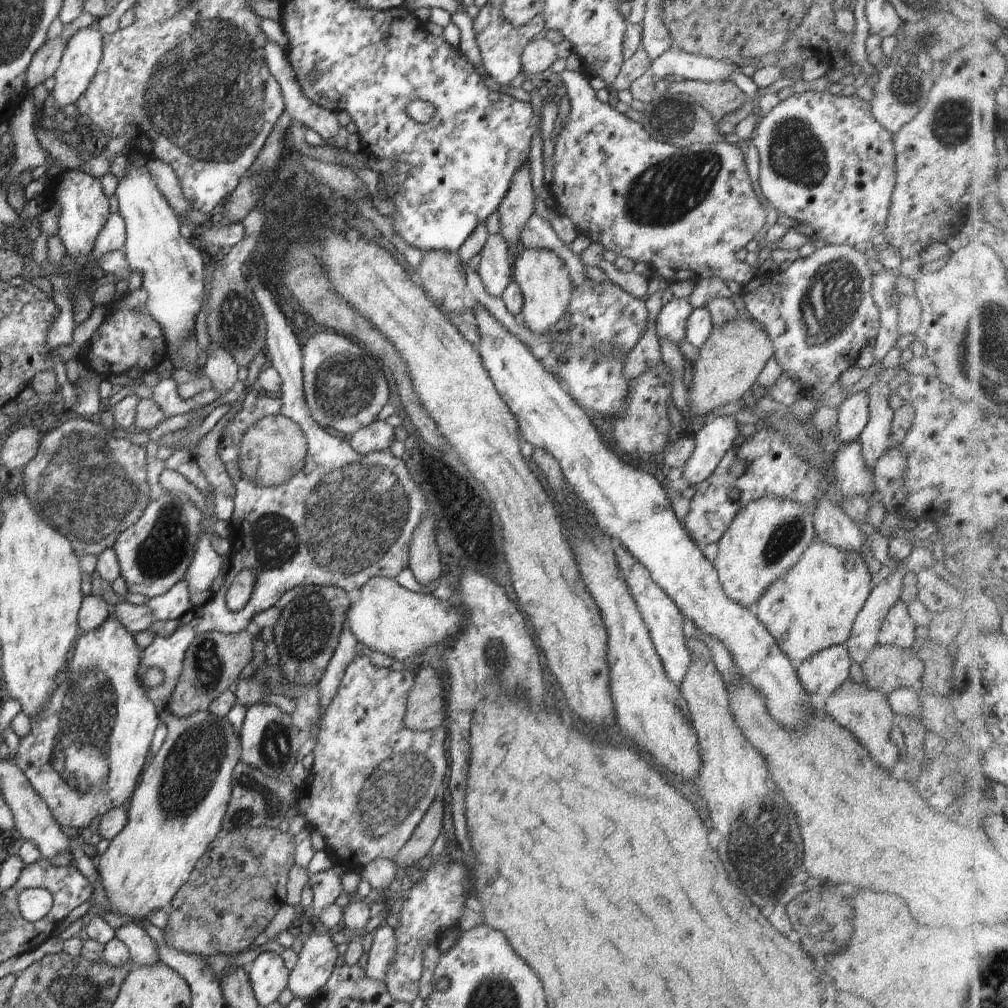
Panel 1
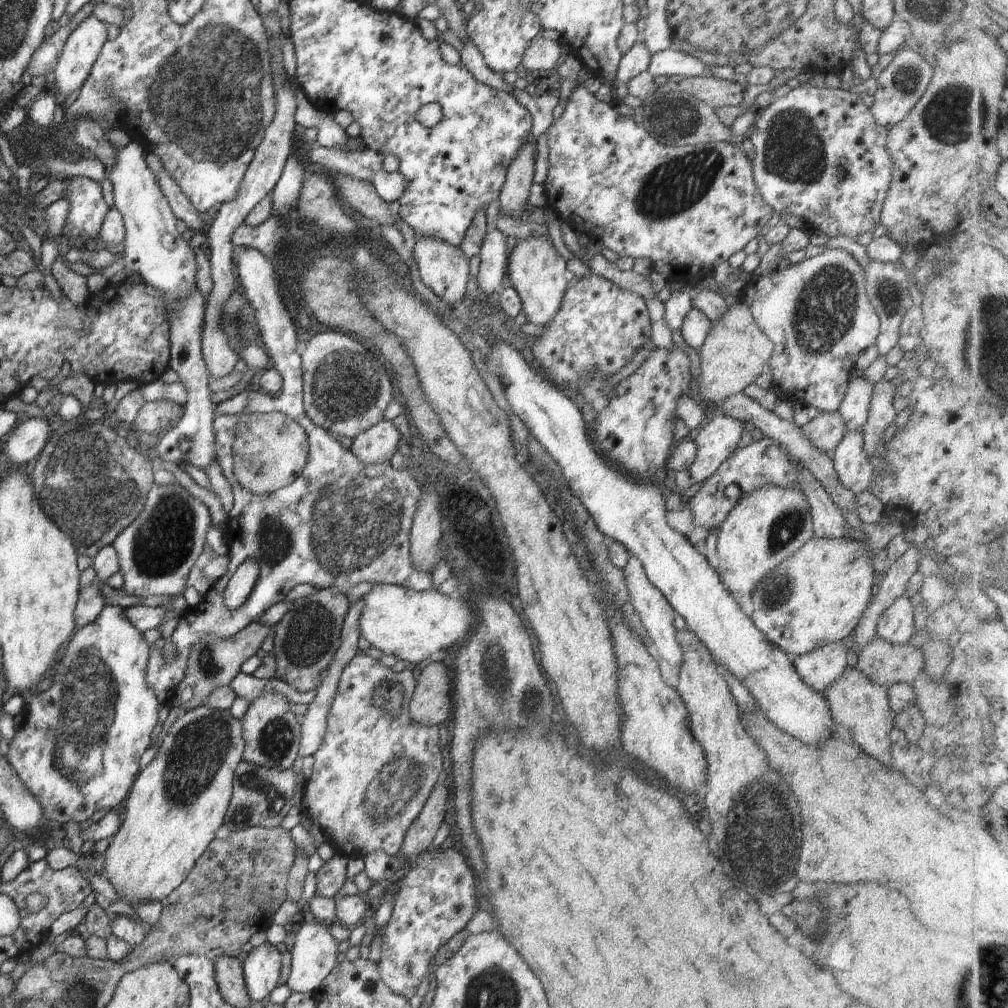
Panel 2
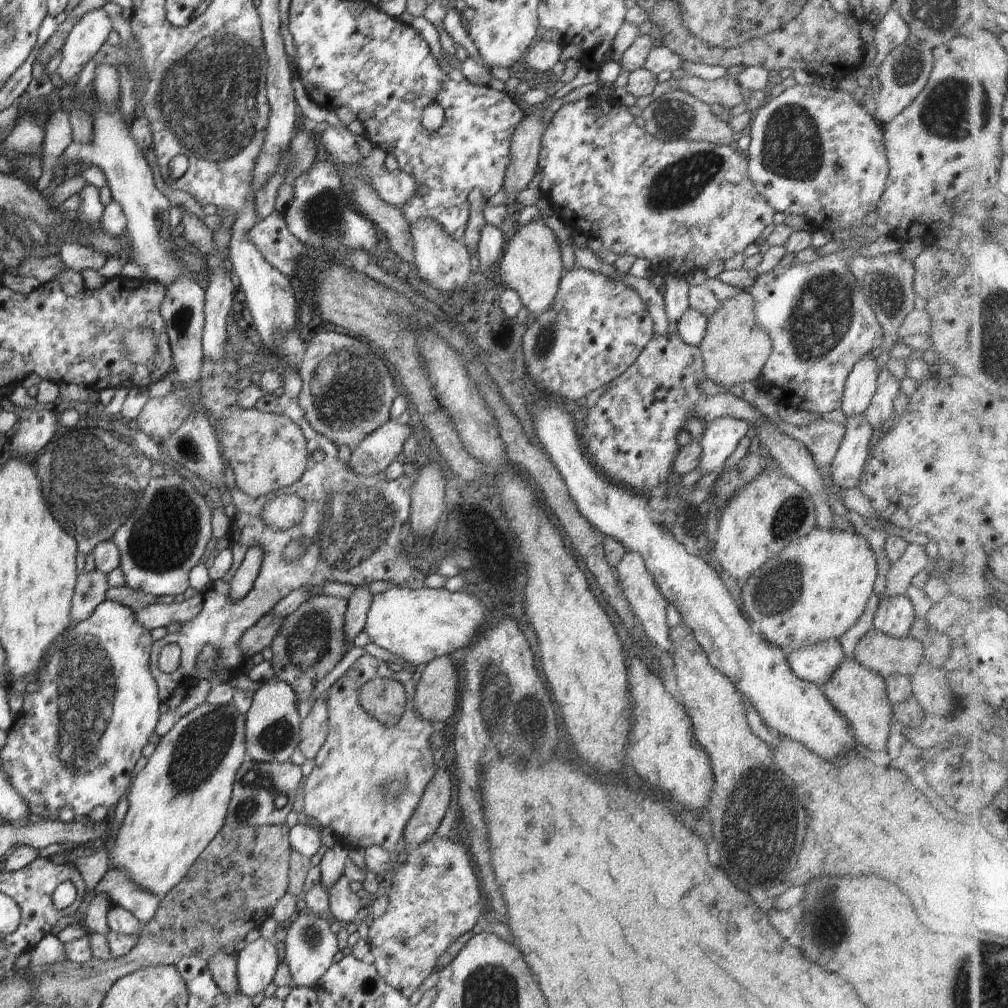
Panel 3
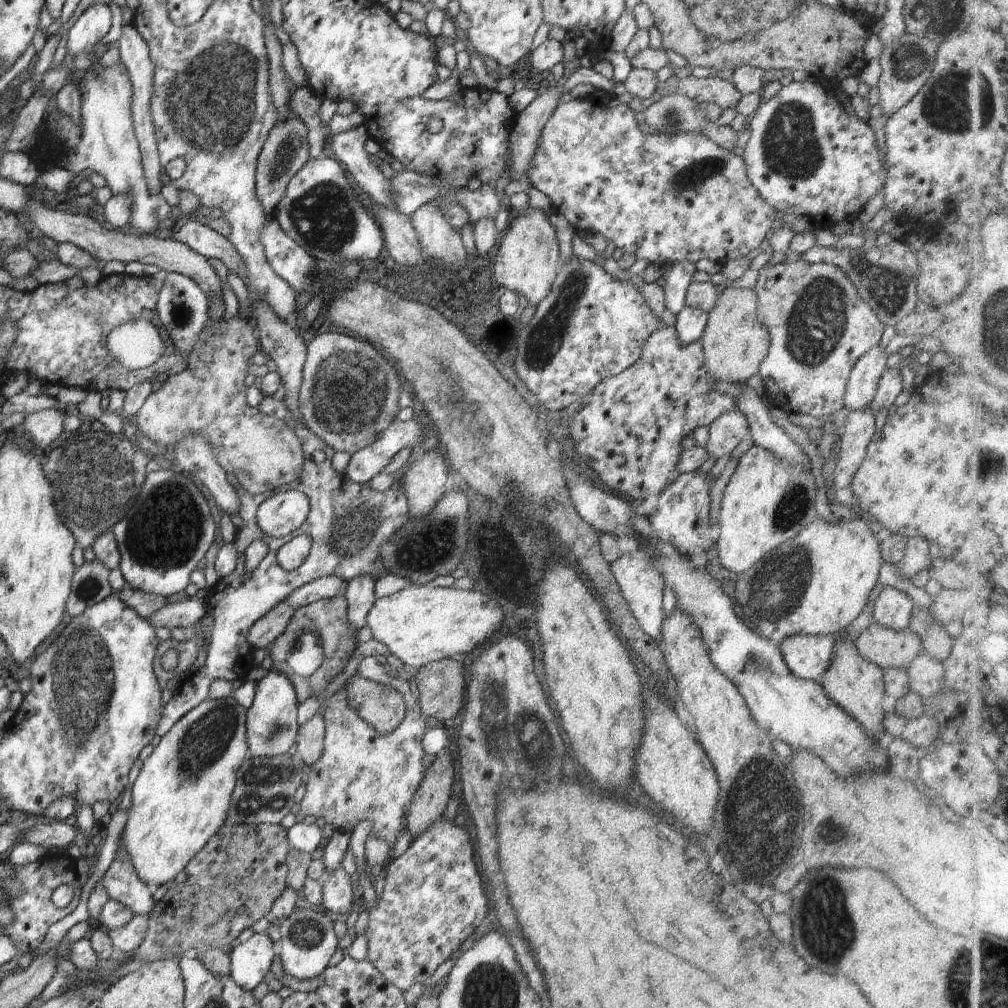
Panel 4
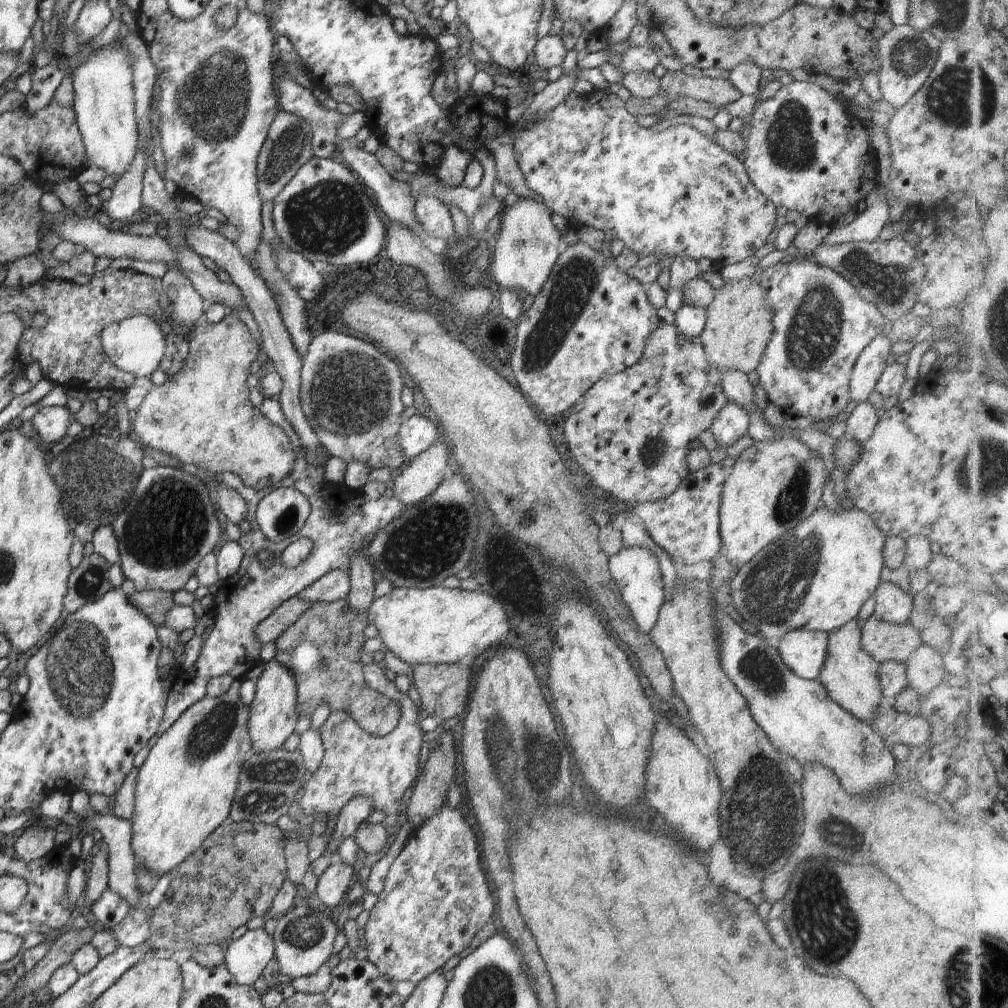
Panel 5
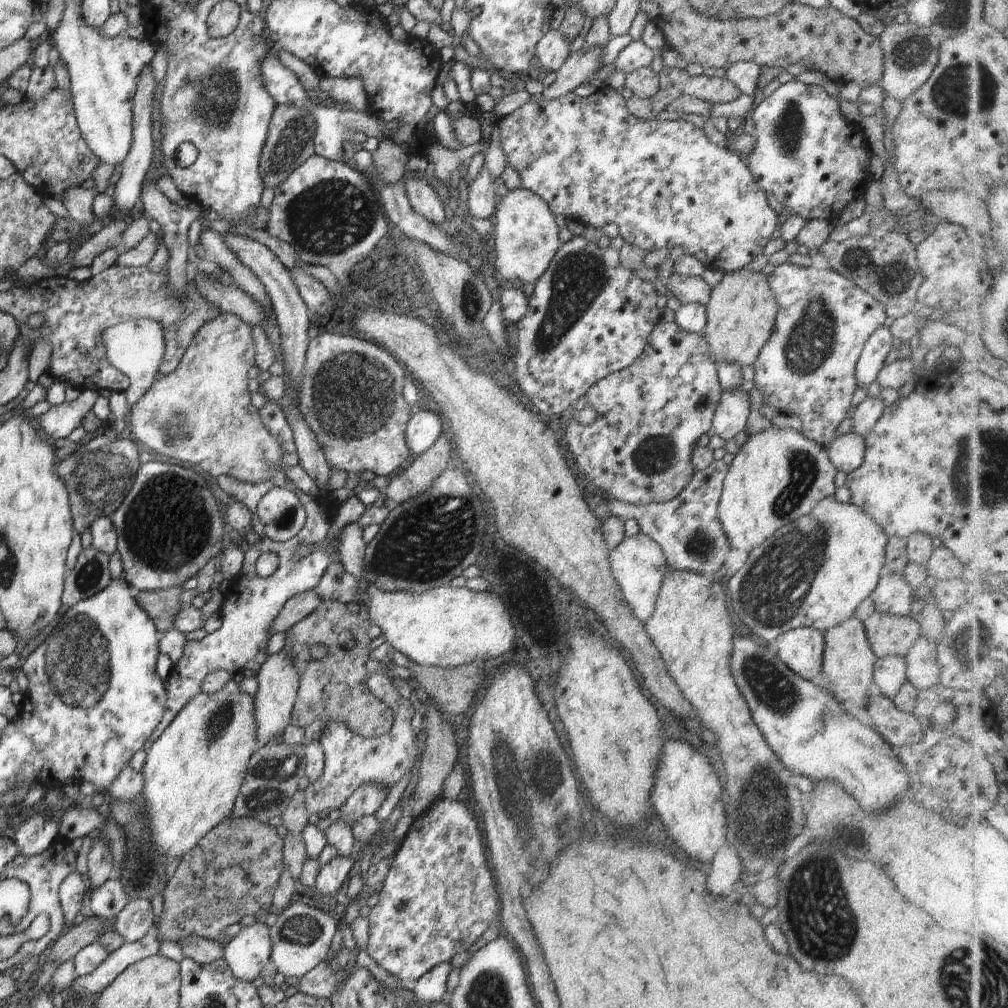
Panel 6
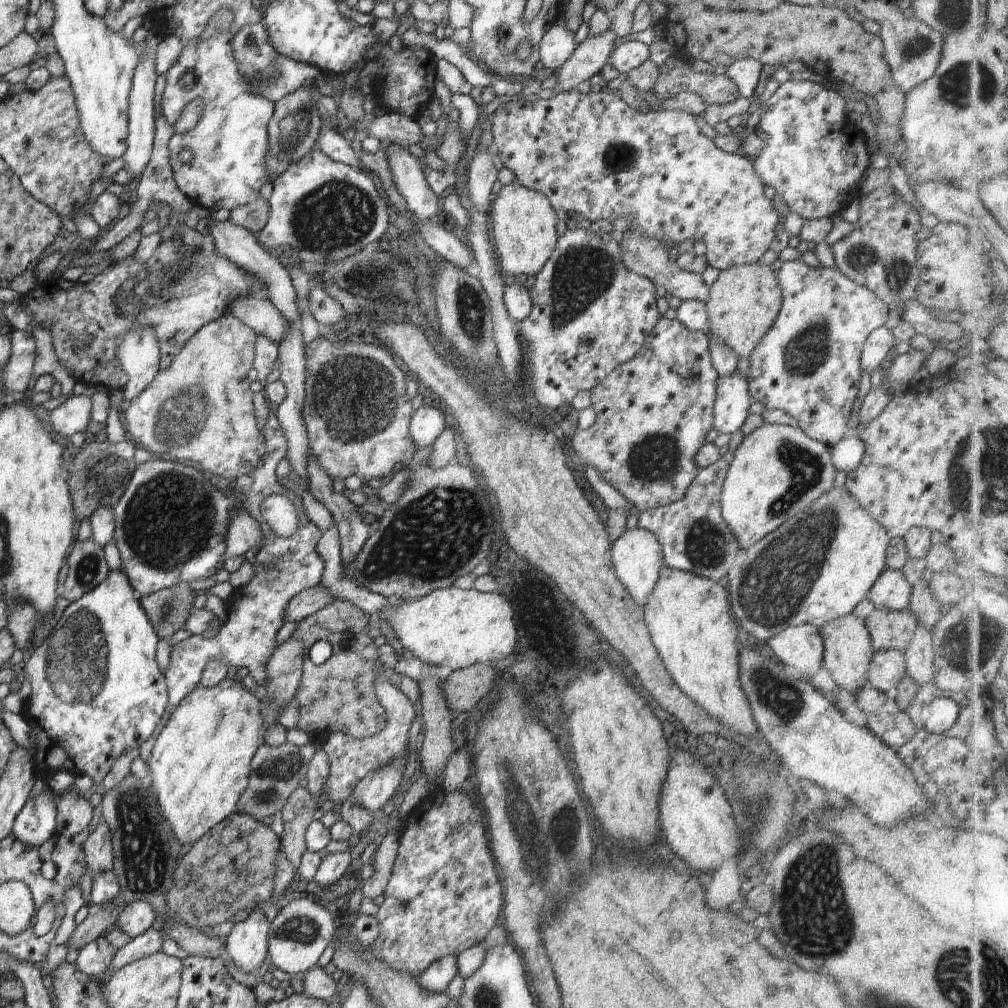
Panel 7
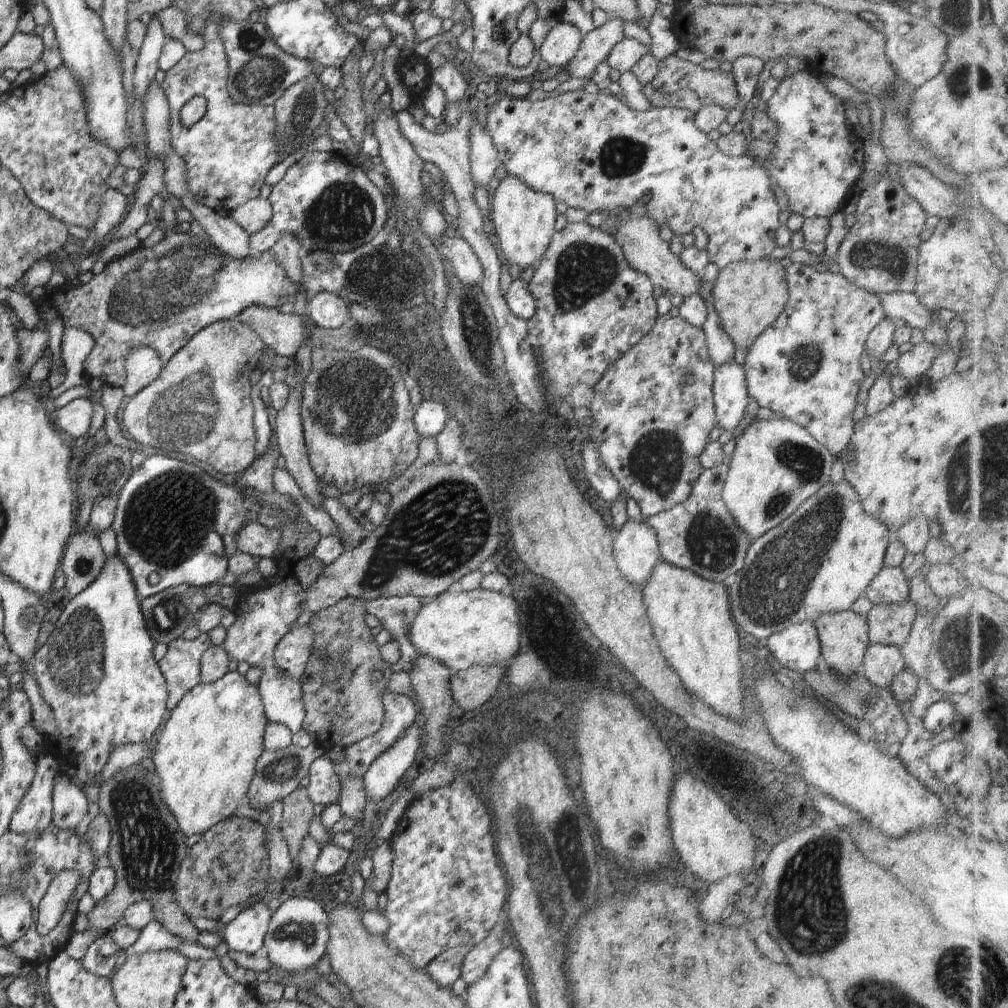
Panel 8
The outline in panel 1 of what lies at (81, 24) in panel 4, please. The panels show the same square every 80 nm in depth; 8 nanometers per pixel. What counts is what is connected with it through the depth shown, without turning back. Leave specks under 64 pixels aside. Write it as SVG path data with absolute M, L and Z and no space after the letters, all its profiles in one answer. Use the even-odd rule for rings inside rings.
M94 21L87 27L78 29L77 32L67 39L63 55L61 56L58 68L54 73L55 86L52 94L55 98L55 105L62 110L67 104L72 104L83 96L84 92L96 74L101 56L103 36L98 29L98 22Z

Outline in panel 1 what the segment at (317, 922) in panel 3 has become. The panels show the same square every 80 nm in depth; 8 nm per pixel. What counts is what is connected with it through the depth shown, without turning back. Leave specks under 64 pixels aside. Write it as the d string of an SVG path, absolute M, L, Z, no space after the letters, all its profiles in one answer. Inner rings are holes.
M312 931L301 939L302 949L290 971L287 987L295 997L310 1000L330 978L339 955L328 933Z

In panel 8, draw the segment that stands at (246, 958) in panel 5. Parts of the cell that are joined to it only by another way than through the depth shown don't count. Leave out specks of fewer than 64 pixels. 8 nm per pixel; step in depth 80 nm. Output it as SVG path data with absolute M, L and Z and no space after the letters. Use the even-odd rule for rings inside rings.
M262 900L249 903L246 909L229 923L220 933L230 950L259 956L264 950L264 937L268 930L272 912Z

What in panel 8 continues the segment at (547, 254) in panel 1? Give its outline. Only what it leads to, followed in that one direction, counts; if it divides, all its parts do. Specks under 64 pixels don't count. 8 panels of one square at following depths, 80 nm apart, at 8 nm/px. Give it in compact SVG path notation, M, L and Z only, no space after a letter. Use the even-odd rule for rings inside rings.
M508 173L500 181L492 196L490 219L502 248L502 261L519 266L522 270L536 266L548 248L556 232L555 198L548 193L539 193L524 184L516 175Z

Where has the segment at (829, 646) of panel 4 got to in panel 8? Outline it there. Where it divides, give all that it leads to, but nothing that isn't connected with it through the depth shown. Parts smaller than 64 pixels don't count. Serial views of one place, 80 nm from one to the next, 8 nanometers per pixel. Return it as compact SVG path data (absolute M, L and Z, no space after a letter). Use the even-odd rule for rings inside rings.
M808 621L793 624L780 632L771 634L766 639L766 646L773 654L774 660L778 660L782 666L793 670L796 676L816 669L818 658L820 658L822 652L816 627Z

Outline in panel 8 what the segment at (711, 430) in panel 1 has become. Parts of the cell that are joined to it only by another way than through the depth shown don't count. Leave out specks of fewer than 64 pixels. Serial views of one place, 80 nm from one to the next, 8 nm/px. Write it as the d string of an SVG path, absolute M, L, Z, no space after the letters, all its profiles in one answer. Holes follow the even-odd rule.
M736 361L715 366L713 376L713 403L717 424L732 431L746 414L748 387L745 370Z

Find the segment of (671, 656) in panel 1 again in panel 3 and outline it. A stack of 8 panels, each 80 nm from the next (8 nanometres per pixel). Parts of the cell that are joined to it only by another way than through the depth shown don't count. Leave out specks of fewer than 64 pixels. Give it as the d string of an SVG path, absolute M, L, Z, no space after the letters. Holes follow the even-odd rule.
M628 551L623 556L623 559L620 560L620 562L613 568L613 570L616 574L617 581L619 582L620 586L622 586L623 595L628 601L628 604L632 607L633 613L643 628L645 635L654 643L658 653L666 650L666 652L672 654L674 652L674 647L672 641L670 640L668 622L666 622L667 600L660 592L654 577L648 572L648 569L645 565L645 560L640 556L640 554L636 554L634 551Z

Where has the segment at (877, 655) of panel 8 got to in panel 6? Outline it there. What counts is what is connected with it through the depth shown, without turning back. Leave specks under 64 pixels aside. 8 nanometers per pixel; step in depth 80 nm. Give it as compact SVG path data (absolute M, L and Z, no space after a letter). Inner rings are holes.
M886 656L876 660L874 683L890 701L893 701L904 682L907 682L906 670L906 662L900 656Z

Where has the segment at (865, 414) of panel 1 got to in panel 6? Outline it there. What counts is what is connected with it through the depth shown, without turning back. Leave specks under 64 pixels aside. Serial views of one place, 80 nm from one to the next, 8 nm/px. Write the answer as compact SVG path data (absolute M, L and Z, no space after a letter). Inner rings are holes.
M886 326L878 328L866 340L854 372L856 388L869 388L872 383L877 381L880 370L885 366L886 357L893 348L893 342L892 334Z

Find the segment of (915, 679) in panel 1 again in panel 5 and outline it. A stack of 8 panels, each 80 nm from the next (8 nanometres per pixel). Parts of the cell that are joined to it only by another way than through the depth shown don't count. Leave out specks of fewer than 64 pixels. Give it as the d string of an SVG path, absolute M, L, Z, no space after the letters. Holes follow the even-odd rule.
M874 615L860 626L861 647L879 663L895 660L904 663L922 643L919 630L909 621L899 625Z

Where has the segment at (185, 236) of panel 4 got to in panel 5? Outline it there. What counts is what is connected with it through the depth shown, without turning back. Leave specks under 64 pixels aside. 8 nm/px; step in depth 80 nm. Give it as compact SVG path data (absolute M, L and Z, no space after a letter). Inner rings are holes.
M188 227L187 236L185 241L188 246L192 246L194 251L200 256L206 256L210 258L214 264L228 272L228 276L232 278L233 283L240 289L243 294L245 304L249 311L253 314L253 317L258 323L259 331L262 335L262 350L266 354L268 360L271 360L276 366L276 372L280 375L283 382L281 393L279 394L279 403L282 412L285 414L287 421L292 425L292 428L297 432L300 444L302 448L306 448L306 458L308 462L312 462L314 466L322 466L325 468L327 460L330 458L327 455L327 451L320 444L318 437L308 419L305 417L304 411L301 407L301 396L299 394L301 385L301 368L303 365L302 357L296 352L294 345L292 344L290 335L286 330L283 323L281 314L277 309L277 304L273 294L268 290L265 282L261 276L252 268L251 264L244 258L240 249L234 244L234 242L226 239L218 231L211 231L204 227Z

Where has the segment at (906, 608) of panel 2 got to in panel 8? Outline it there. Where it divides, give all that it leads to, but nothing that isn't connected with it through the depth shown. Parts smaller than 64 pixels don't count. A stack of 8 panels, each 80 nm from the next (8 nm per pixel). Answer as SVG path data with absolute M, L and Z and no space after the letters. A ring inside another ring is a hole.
M882 567L868 583L864 596L874 605L904 602L909 598L909 579L900 567Z

